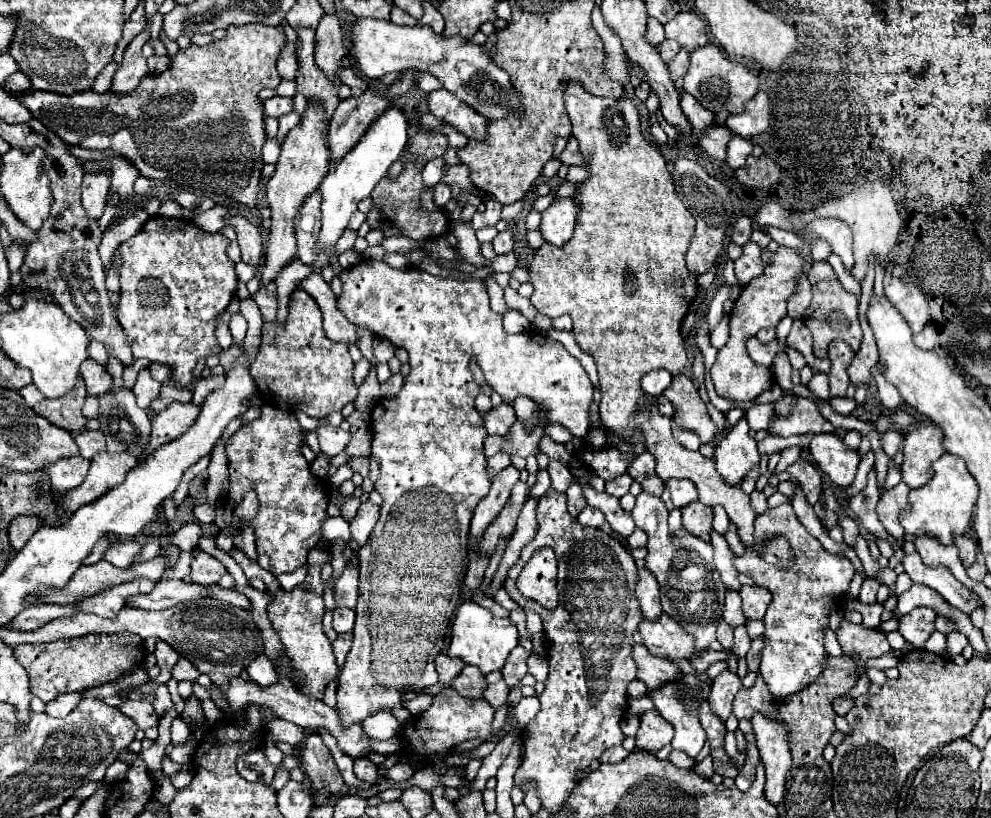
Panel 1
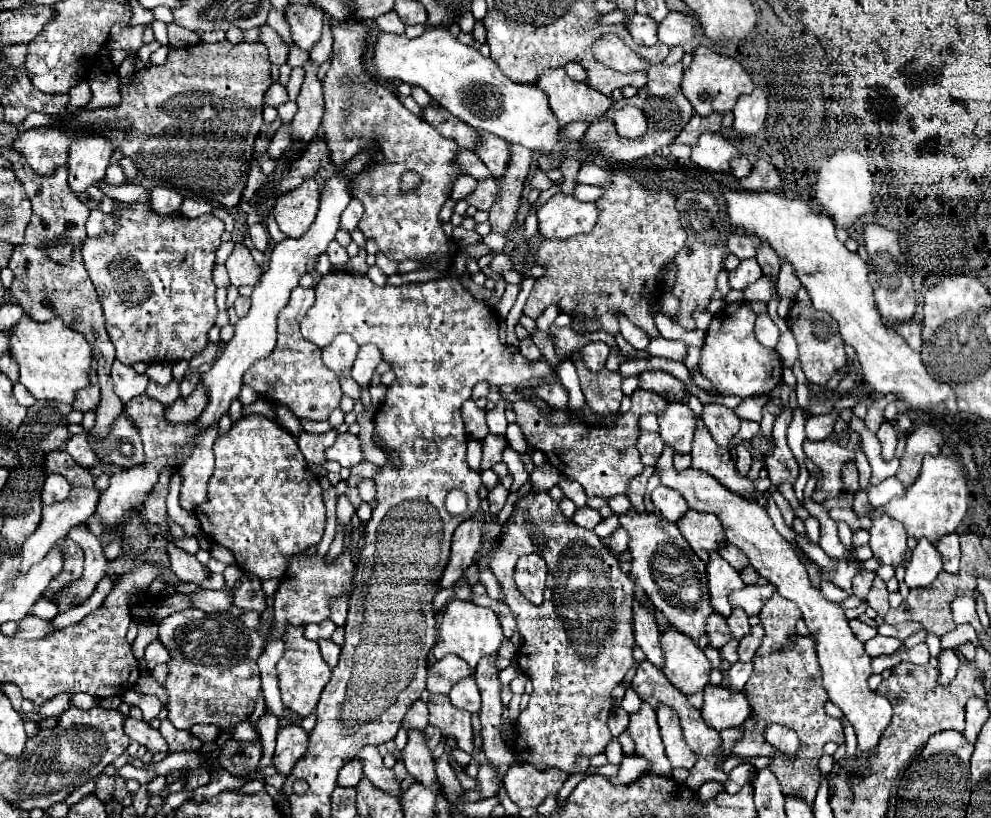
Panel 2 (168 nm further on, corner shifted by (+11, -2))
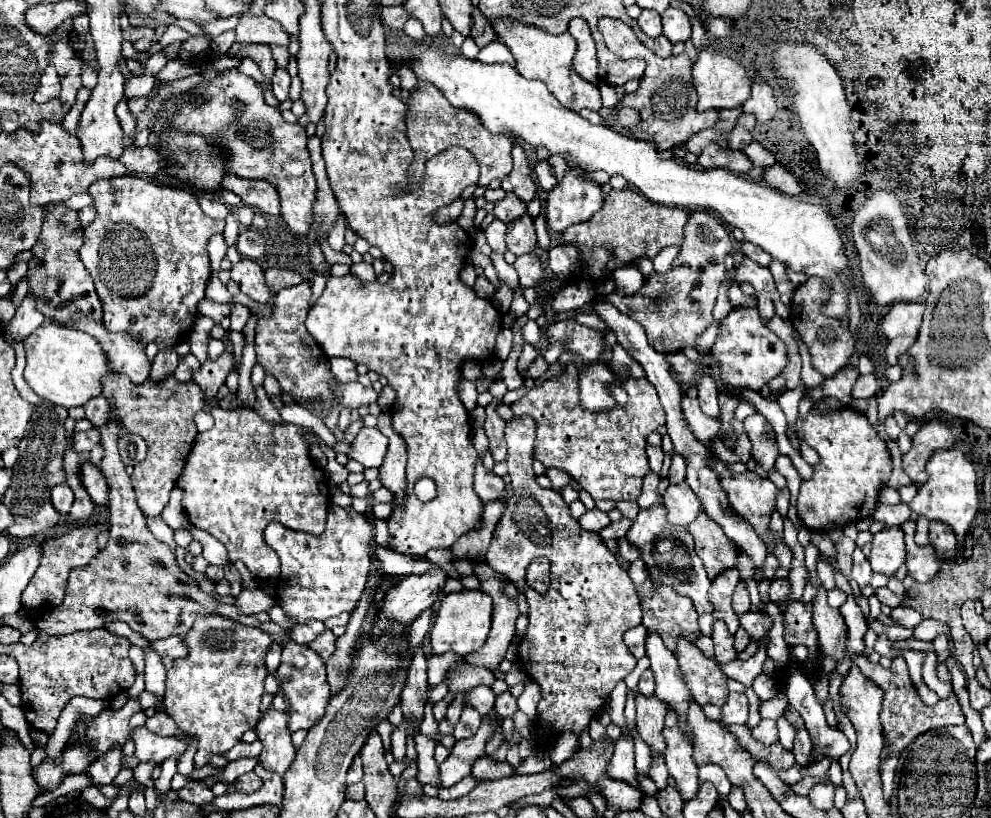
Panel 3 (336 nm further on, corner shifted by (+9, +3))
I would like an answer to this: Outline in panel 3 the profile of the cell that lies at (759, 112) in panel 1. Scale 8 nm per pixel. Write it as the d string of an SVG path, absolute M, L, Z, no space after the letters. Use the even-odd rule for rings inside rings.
M755 82L751 86L751 98L741 106L741 110L747 114L753 114L757 122L771 120L777 110L771 86L767 82Z

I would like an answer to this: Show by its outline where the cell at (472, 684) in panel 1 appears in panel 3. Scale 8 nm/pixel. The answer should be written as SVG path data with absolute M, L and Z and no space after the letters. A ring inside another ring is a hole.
M475 686L465 692L465 704L473 706L481 716L485 716L495 704L495 694L489 686Z

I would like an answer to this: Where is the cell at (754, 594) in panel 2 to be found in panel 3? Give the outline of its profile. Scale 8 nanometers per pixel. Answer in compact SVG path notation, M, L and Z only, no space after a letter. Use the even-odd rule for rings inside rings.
M775 578L775 580L771 582L771 588L769 588L769 598L771 598L773 602L779 602L779 600L783 600L787 594L789 594L789 580L787 580L787 578Z

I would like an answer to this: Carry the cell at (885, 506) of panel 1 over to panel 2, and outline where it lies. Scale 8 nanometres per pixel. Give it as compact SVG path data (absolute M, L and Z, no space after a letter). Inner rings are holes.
M881 515L877 521L873 521L869 547L879 565L899 567L905 561L907 553L905 537L907 537L905 527L901 527L901 523L897 523L889 515Z

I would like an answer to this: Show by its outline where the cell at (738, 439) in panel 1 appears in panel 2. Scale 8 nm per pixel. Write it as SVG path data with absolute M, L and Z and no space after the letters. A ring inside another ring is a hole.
M703 403L701 419L717 445L729 447L729 441L739 431L739 417L721 403Z

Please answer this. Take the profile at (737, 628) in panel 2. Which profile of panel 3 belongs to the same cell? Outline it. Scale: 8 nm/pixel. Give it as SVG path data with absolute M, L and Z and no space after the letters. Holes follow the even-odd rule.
M739 582L739 586L735 588L735 594L733 594L733 612L737 616L743 616L745 612L749 612L751 608L751 600L749 600L749 592L745 588L743 582Z

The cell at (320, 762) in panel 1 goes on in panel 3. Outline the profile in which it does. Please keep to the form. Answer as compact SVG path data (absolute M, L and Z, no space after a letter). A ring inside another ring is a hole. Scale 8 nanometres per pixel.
M269 708L263 720L257 724L257 736L263 742L259 762L267 770L283 776L297 752L291 740L291 730L287 726L287 712L277 712L275 708Z

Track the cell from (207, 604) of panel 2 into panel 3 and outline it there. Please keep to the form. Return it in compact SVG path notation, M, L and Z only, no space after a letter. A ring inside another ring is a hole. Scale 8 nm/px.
M243 588L239 596L233 598L235 606L243 614L257 614L257 612L267 612L273 604L277 604L275 598L267 596L261 588Z

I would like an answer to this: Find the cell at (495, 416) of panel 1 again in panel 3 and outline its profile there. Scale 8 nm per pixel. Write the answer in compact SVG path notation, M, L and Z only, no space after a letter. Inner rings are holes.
M463 382L463 390L459 390L459 394L461 394L463 404L467 406L467 410L473 412L477 408L477 396L479 396L475 384L473 382Z

